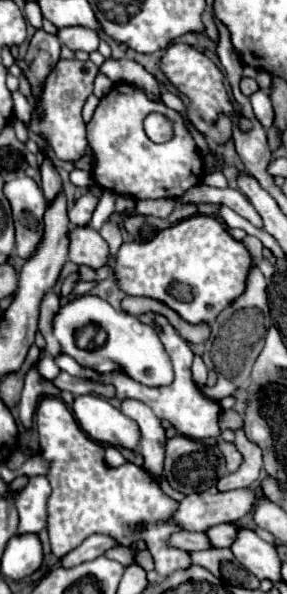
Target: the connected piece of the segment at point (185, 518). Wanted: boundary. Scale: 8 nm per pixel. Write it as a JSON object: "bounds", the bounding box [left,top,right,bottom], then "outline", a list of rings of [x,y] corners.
{"bounds":[173,488,255,532],"outline":[[[247,488],[241,490],[231,490],[231,492],[219,492],[219,494],[209,494],[209,492],[199,492],[199,494],[189,494],[185,496],[177,510],[173,512],[173,520],[177,522],[177,526],[181,526],[183,530],[189,532],[203,532],[205,528],[213,526],[213,524],[221,524],[221,522],[235,522],[239,518],[243,518],[245,514],[251,512],[253,508],[253,500],[255,494]]]}

